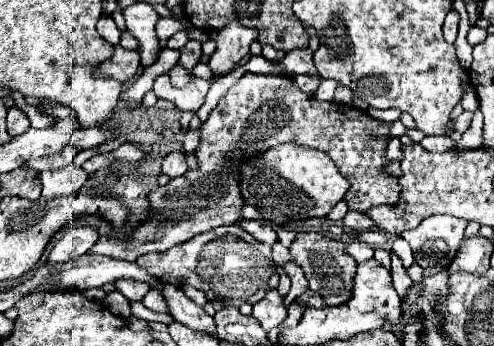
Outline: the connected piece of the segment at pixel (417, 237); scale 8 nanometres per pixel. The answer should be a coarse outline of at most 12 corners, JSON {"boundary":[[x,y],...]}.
{"boundary":[[431,215],[401,237],[423,269],[459,251],[465,219]]}

